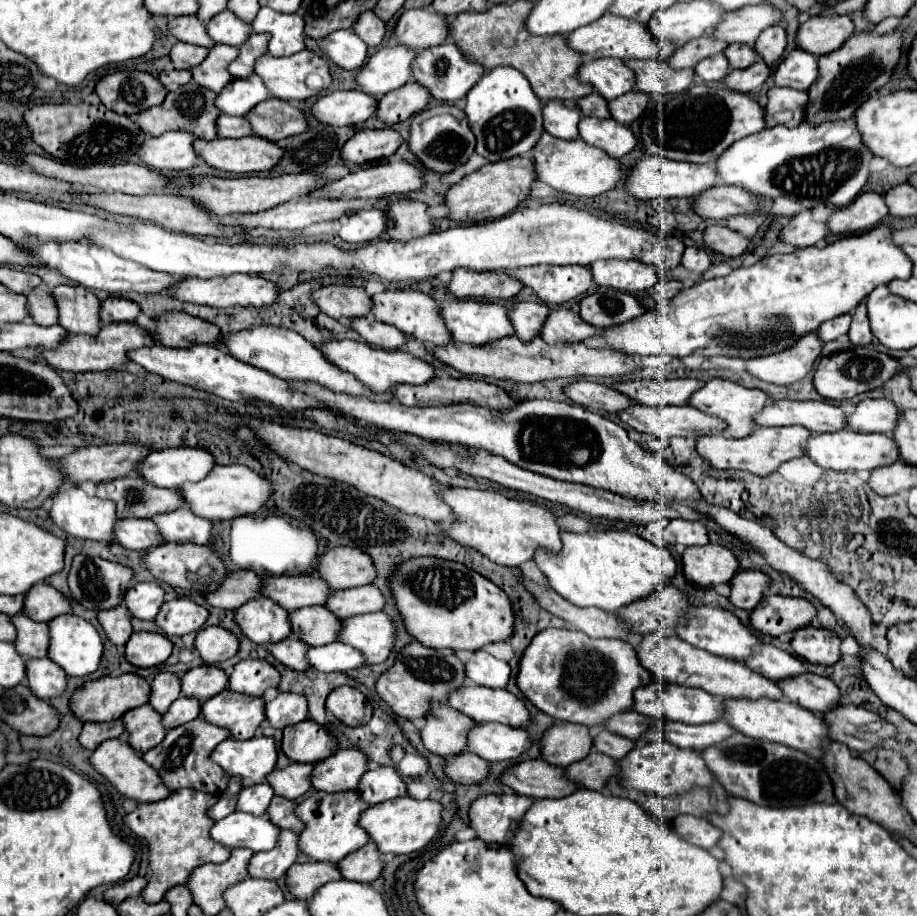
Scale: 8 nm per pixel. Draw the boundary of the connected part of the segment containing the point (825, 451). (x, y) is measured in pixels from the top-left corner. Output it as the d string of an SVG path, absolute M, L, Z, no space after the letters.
M846 428L842 432L812 436L806 444L806 452L822 468L830 468L830 470L868 470L868 472L872 472L878 466L886 466L886 464L892 464L892 462L900 460L900 452L896 450L896 442L892 437L894 437L894 432L890 434L864 433L854 432L854 430Z

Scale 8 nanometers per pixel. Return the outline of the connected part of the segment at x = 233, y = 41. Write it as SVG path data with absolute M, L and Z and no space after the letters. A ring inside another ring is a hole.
M222 10L212 20L208 20L206 30L208 36L214 40L214 44L228 44L236 48L244 44L244 38L250 36L250 24L242 22L228 10Z

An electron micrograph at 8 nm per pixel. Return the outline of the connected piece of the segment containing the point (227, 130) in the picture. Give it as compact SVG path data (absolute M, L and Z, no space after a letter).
M224 114L220 120L216 120L216 132L218 138L242 138L252 134L248 120L236 116L224 116Z

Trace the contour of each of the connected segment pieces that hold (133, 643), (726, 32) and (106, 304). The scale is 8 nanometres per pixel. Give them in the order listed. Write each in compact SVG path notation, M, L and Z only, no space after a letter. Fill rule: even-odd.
M134 632L126 642L126 660L136 668L150 668L168 660L172 642L158 632Z
M768 2L744 6L734 12L724 12L724 18L720 18L720 26L716 26L716 30L712 30L710 34L714 38L720 38L722 42L740 42L754 46L760 32L768 26L778 24L780 18L780 10L776 10Z
M116 296L116 298L108 298L108 300L102 302L100 320L102 320L102 324L112 324L112 322L136 322L138 314L140 314L140 304Z

